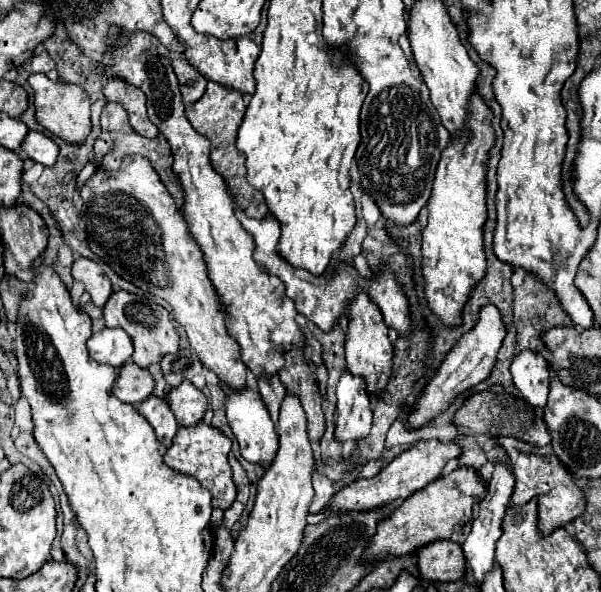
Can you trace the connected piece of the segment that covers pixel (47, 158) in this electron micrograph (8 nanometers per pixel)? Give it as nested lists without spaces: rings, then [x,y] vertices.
[[[29,131],[25,141],[21,143],[21,151],[35,163],[41,163],[45,167],[51,167],[57,161],[59,155],[59,147],[53,139],[49,139],[43,133],[37,131]]]

